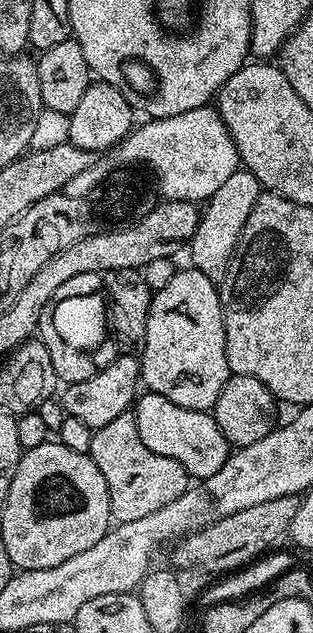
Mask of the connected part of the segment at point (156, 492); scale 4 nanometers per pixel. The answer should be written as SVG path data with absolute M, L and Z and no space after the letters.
M132 410L118 414L118 418L93 431L88 455L98 470L102 470L102 478L106 478L112 519L116 522L134 522L134 518L146 518L146 514L162 510L166 502L174 502L174 498L178 498L178 494L190 486L188 471L181 464L174 462L174 458L154 454L154 450L142 442L136 425L136 413Z

